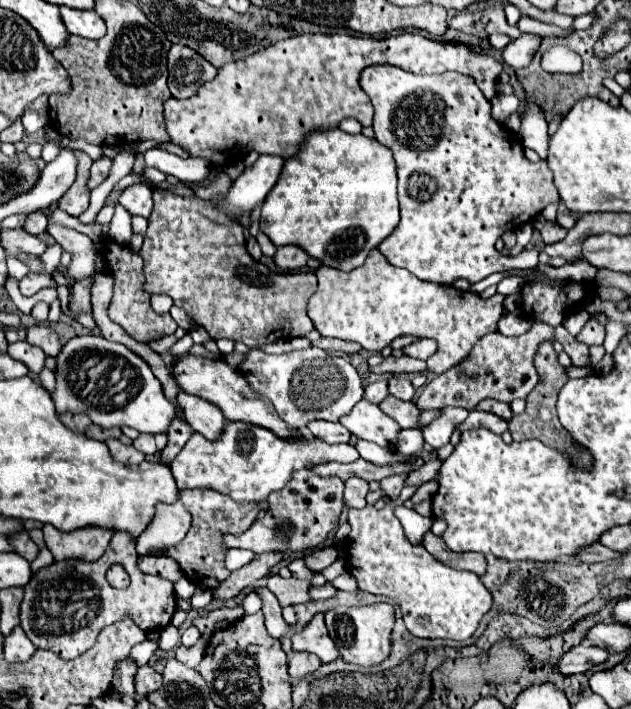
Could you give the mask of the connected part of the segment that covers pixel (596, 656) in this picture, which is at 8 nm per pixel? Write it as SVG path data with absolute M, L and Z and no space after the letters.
M574 646L562 660L560 660L560 672L566 676L572 674L580 674L580 672L588 672L592 666L604 664L608 660L610 652L604 648L596 648L596 646Z

